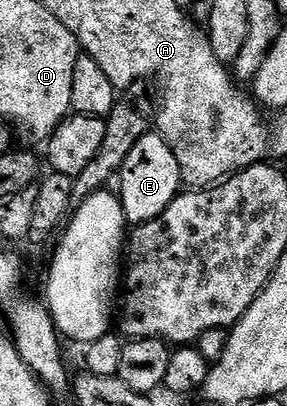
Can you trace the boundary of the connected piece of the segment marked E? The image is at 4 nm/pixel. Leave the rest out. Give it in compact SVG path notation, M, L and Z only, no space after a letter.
M149 130L129 150L129 158L125 158L123 167L117 173L119 188L117 195L128 225L138 226L155 220L180 195L184 187L181 178L181 166L177 166L177 158L173 158L173 150L165 142L158 131Z

